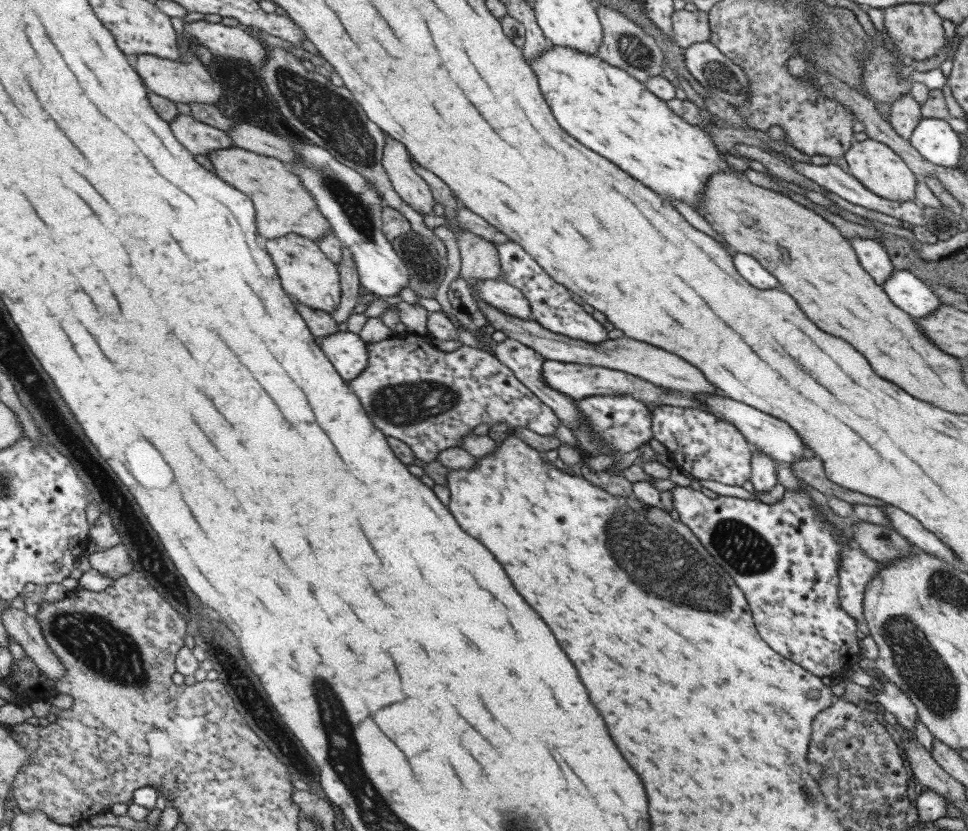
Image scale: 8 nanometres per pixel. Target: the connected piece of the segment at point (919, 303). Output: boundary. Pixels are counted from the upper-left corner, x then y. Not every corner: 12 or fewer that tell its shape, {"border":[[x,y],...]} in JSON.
{"border":[[894,269],[881,290],[914,320],[942,304],[927,283]]}

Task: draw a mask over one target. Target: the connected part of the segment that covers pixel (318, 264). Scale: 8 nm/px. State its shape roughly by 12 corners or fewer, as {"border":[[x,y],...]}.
{"border":[[295,233],[267,240],[279,284],[299,304],[331,314],[339,273]]}

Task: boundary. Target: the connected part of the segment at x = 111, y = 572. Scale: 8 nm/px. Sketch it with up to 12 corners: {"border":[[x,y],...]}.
{"border":[[121,543],[89,555],[90,568],[107,579],[133,570]]}

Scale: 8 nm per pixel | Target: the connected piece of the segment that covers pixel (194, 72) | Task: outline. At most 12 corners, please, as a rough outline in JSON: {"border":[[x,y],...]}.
{"border":[[137,55],[147,90],[173,103],[218,105],[219,83],[199,58]]}

